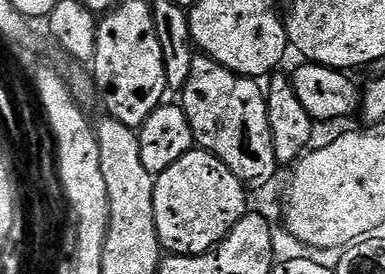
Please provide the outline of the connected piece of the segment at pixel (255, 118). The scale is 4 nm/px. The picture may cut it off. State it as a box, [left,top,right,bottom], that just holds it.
[179,54,279,189]

